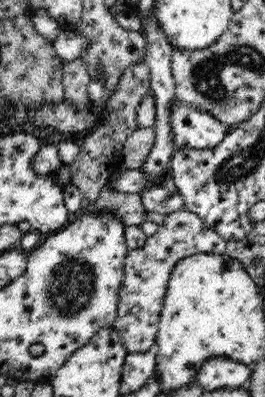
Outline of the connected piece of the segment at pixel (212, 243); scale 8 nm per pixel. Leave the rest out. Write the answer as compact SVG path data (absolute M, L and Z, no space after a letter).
M184 207L168 214L158 231L143 247L130 250L124 264L124 279L119 289L118 309L114 329L129 354L147 352L155 344L157 325L164 307L170 274L182 259L192 255L226 255L227 241L208 228L198 215Z

